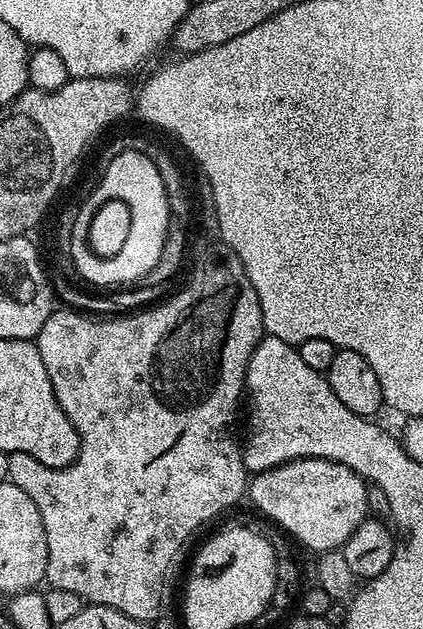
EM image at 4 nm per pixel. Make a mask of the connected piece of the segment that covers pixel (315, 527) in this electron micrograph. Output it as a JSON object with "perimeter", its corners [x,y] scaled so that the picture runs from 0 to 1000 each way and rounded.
{"perimeter":[[[709,728],[707,731],[678,731],[674,738],[655,738],[652,742],[608,750],[593,758],[582,777],[584,787],[596,789],[605,808],[626,814],[652,833],[664,833],[695,857],[728,871],[740,871],[747,881],[811,873],[813,863],[846,843],[858,827],[872,825],[870,811],[872,771],[858,757],[849,757],[827,741],[804,736],[799,731],[771,728]]]}

